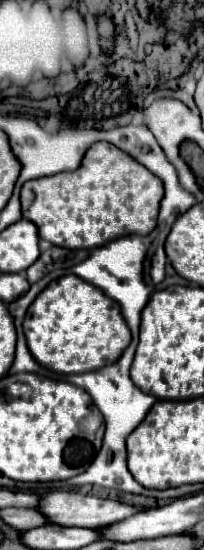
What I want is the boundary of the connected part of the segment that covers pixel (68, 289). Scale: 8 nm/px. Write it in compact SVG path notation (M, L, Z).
M74 274L50 282L38 294L26 312L24 336L34 358L38 358L46 370L56 374L98 370L116 362L130 344L130 328L118 302Z

